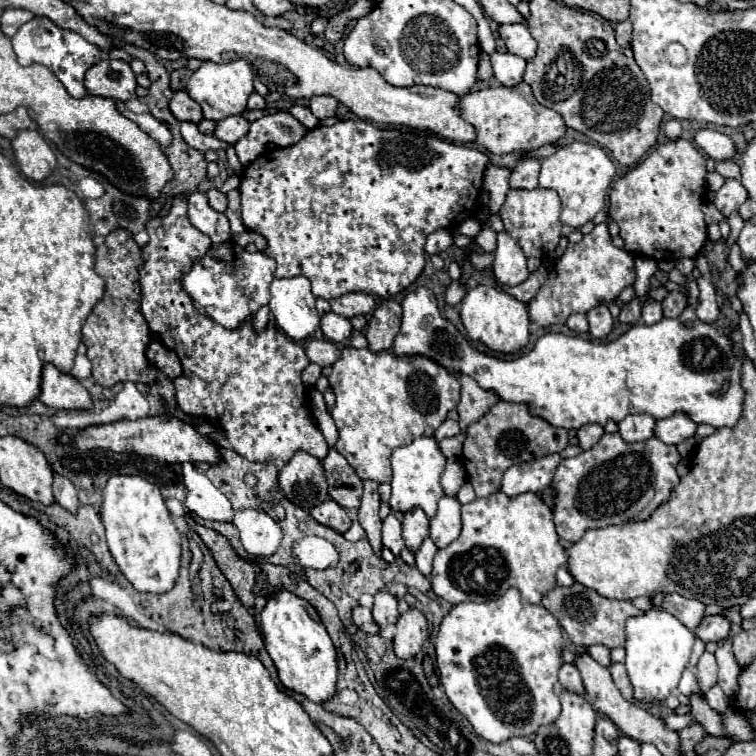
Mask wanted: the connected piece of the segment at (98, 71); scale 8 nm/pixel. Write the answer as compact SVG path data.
M102 59L86 71L84 85L90 95L128 101L136 97L136 75L126 61Z

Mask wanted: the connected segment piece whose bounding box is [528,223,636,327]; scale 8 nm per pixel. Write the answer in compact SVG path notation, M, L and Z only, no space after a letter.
M600 223L592 229L592 233L584 235L582 241L568 243L568 249L556 263L552 275L530 301L530 319L536 321L540 327L562 325L572 313L588 313L600 303L616 301L624 287L634 285L634 279L634 257L624 249L614 247L610 243L608 225Z

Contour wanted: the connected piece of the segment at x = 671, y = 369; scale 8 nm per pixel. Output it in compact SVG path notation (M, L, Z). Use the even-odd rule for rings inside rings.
M426 287L408 293L402 301L402 309L402 327L392 347L396 355L426 355L454 375L466 373L482 389L494 389L502 401L528 403L534 415L544 417L554 427L578 429L588 423L620 423L632 413L646 413L656 421L674 413L684 413L696 425L708 423L720 429L734 427L742 415L742 359L734 355L734 341L728 335L718 333L712 325L696 317L694 305L688 305L684 313L674 319L662 319L654 325L632 325L630 331L612 343L546 333L530 353L514 361L504 361L472 349L458 329L442 319ZM698 341L700 349L694 349ZM724 383L728 383L728 389L718 395Z

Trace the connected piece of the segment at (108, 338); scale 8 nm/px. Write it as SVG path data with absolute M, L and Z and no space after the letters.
M126 229L112 231L104 245L96 249L96 273L106 281L104 297L94 305L92 313L88 315L84 329L82 329L82 341L88 347L88 359L92 361L92 375L96 383L104 387L112 387L116 383L152 383L158 375L158 369L148 363L146 359L146 347L150 345L150 329L148 323L140 311L140 275L138 269L142 267L142 249L132 239L132 233Z

